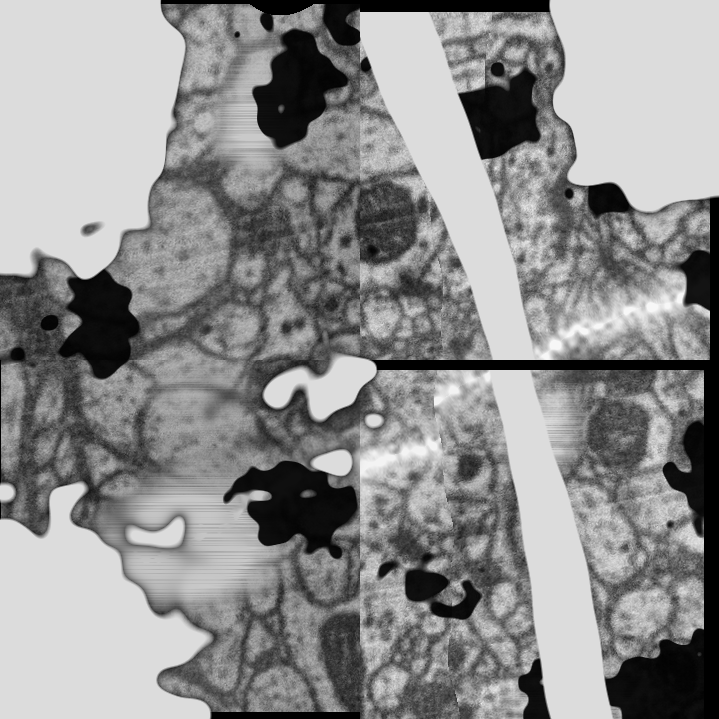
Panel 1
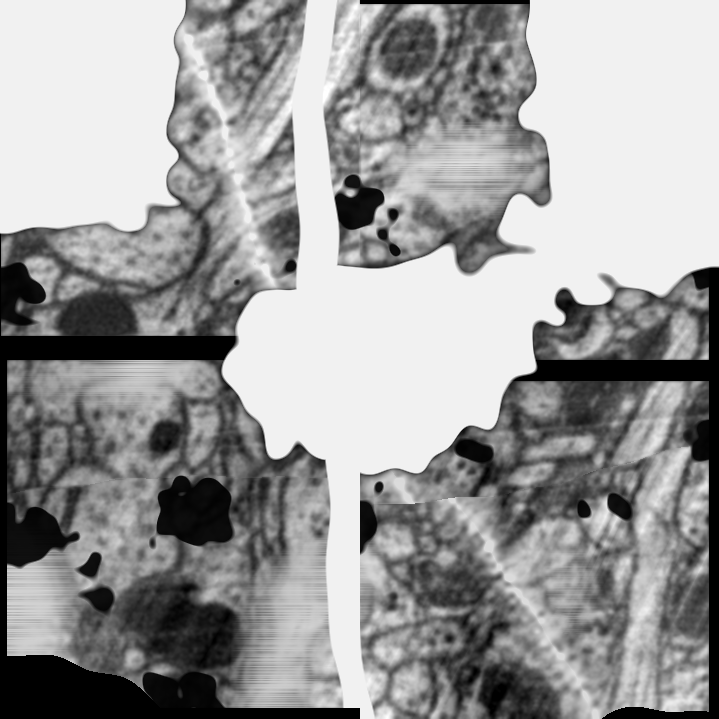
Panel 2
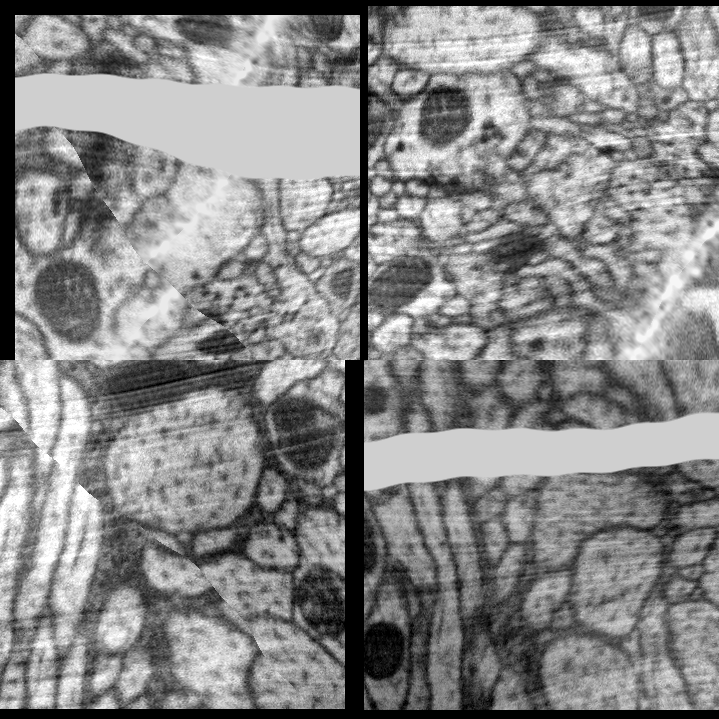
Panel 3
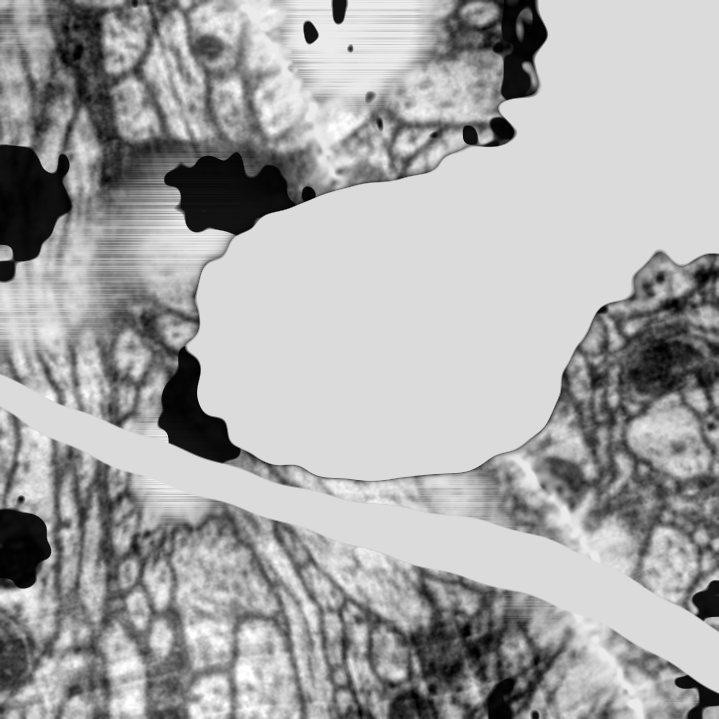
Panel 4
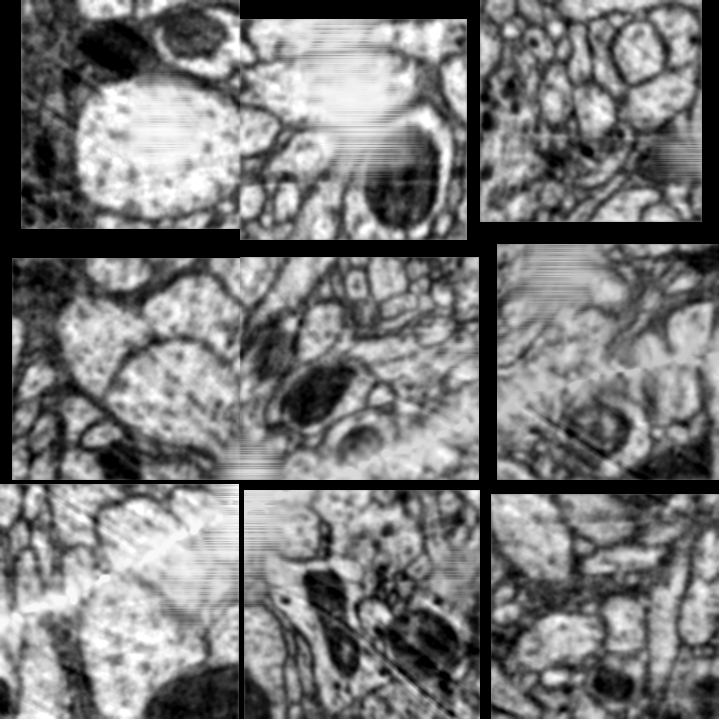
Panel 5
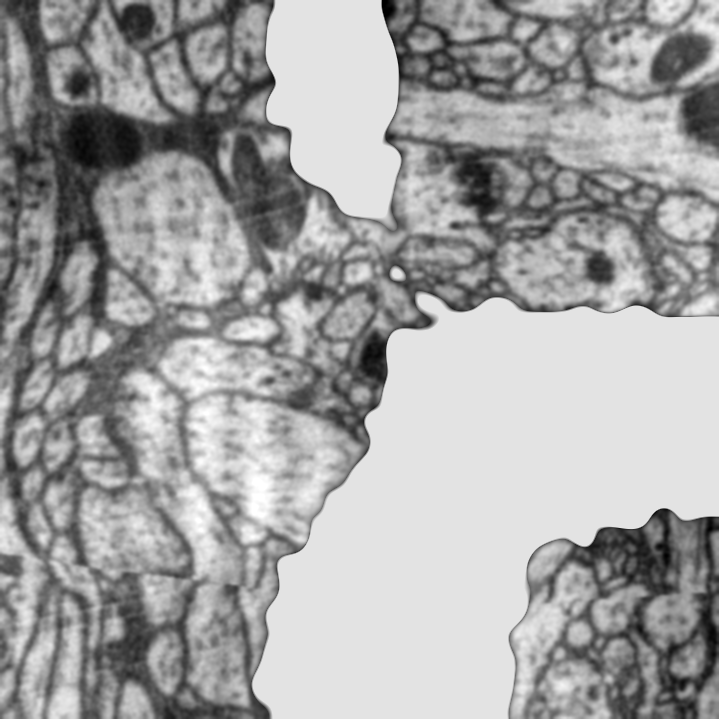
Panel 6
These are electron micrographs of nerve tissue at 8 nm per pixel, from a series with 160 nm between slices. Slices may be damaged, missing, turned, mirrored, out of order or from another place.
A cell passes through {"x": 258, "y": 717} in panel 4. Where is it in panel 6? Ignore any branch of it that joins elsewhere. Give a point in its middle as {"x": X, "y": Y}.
{"x": 216, "y": 659}

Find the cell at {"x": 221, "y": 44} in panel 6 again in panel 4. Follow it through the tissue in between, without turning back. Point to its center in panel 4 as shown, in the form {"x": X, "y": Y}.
{"x": 281, "y": 98}

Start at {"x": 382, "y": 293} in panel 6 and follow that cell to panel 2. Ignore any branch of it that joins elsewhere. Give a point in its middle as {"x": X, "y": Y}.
{"x": 378, "y": 117}

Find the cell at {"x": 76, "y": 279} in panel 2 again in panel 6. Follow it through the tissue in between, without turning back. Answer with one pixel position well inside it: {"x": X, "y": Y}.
{"x": 112, "y": 474}

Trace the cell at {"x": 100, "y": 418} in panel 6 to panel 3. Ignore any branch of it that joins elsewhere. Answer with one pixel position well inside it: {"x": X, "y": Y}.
{"x": 572, "y": 376}

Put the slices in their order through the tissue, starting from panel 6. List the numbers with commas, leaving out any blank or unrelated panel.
6, 4, 3, 1, 5, 2

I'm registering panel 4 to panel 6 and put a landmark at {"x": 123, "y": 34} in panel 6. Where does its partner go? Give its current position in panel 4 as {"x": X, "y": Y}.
{"x": 200, "y": 70}

